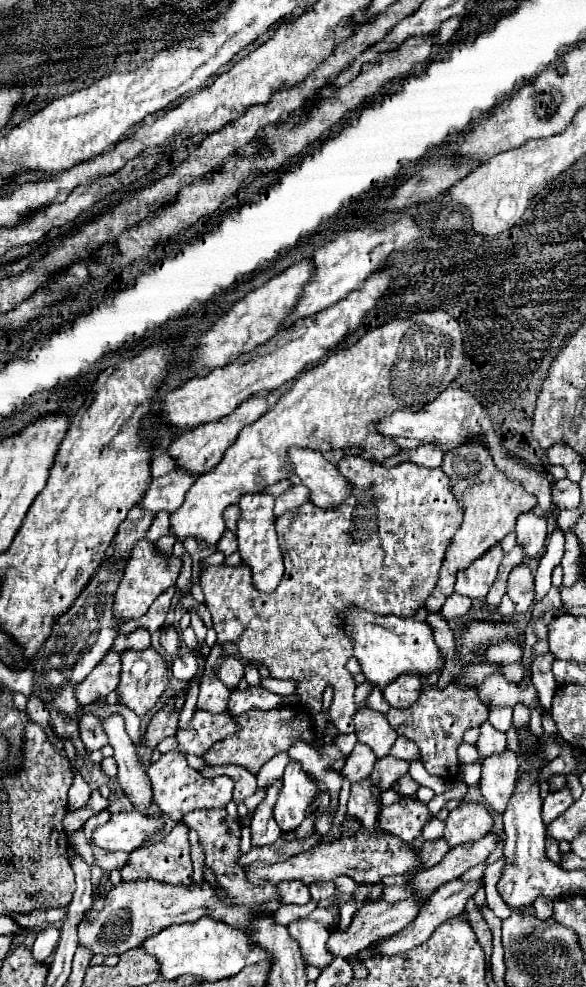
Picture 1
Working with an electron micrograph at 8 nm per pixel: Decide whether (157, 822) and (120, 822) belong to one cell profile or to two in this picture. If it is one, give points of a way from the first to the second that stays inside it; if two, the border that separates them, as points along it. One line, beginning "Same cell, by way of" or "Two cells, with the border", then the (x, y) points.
Same cell, by way of (139, 823)

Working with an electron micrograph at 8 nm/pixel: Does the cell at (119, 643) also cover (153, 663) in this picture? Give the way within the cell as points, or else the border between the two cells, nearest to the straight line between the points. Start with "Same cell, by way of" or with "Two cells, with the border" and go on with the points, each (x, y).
Two cells, with the border (121, 654), (123, 654), (123, 651), (126, 651), (127, 649), (143, 650), (150, 646)

